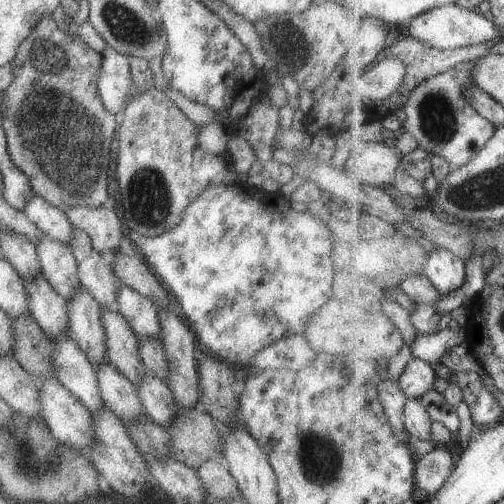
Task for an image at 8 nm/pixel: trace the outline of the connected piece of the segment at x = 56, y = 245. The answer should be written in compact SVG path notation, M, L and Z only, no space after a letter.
M44 235L36 250L43 277L60 296L70 299L81 286L77 260L70 246Z

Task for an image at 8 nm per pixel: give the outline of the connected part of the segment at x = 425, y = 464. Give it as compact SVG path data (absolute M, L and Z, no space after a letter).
M445 444L419 458L418 464L415 471L418 488L423 493L428 492L426 495L429 497L425 497L425 500L430 500L454 474L456 458L450 446Z

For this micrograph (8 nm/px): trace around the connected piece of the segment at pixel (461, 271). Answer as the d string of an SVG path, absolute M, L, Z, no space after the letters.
M438 246L426 265L425 275L443 295L447 295L466 284L467 268L467 260L446 247Z

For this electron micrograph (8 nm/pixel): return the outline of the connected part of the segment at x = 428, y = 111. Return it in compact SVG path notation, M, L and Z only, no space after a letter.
M479 60L464 62L430 77L413 90L404 106L408 116L404 131L410 132L420 147L443 156L458 169L475 161L497 131L497 126L475 109L465 93L472 83L476 83L475 66L478 63Z

